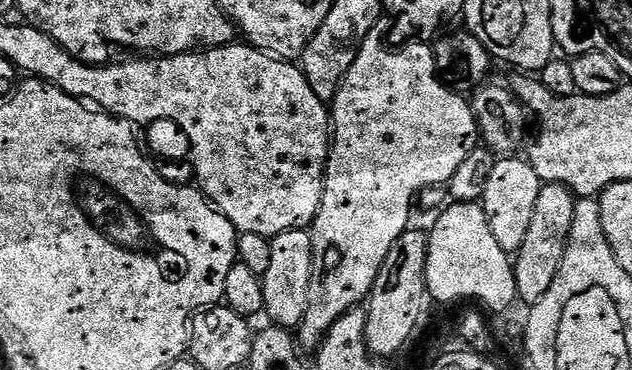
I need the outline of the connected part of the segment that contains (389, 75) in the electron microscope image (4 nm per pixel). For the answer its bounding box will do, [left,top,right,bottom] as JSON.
[297,32,480,351]

